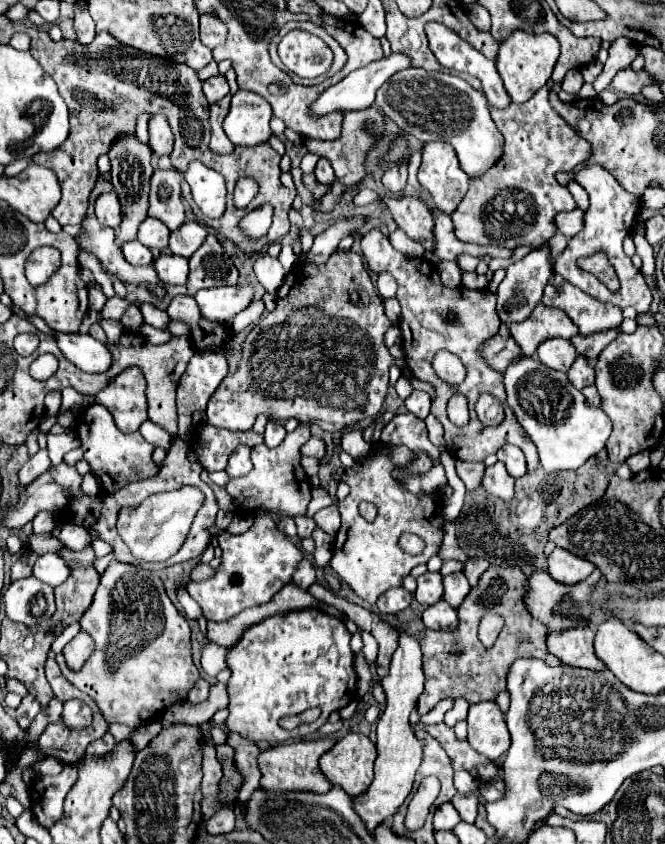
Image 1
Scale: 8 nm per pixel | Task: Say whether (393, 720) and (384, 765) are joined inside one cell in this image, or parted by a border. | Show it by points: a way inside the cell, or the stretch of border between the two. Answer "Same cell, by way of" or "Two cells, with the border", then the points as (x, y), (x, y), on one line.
Same cell, by way of (390, 751)

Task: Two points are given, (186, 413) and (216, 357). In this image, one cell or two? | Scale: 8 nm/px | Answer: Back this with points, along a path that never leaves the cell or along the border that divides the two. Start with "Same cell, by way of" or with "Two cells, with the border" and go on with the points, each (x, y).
Same cell, by way of (203, 376), (205, 361)

